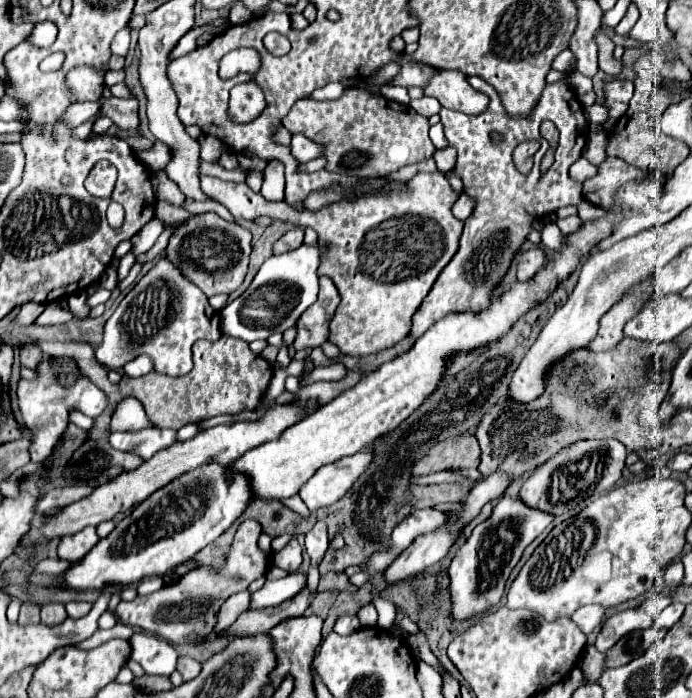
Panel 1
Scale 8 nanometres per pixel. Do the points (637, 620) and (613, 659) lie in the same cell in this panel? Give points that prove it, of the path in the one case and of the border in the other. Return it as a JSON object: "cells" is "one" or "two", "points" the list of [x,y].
{"cells":"two","points":[[605,654],[606,651],[608,651],[608,649],[611,649],[624,635],[627,635],[628,633],[631,633],[635,630],[652,627]]}

